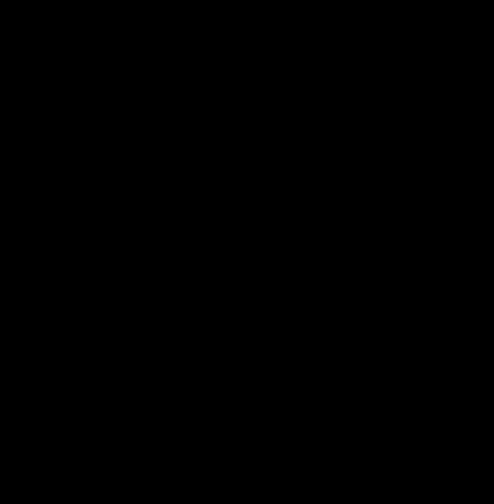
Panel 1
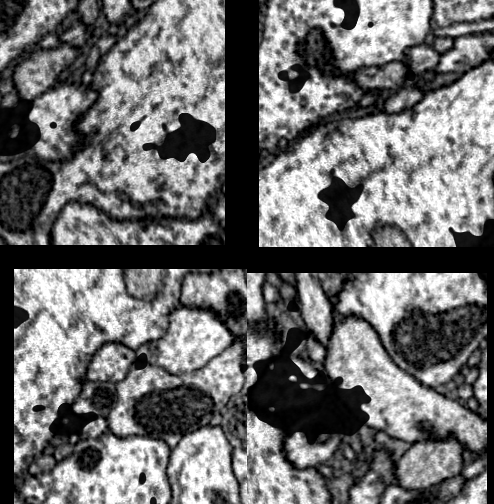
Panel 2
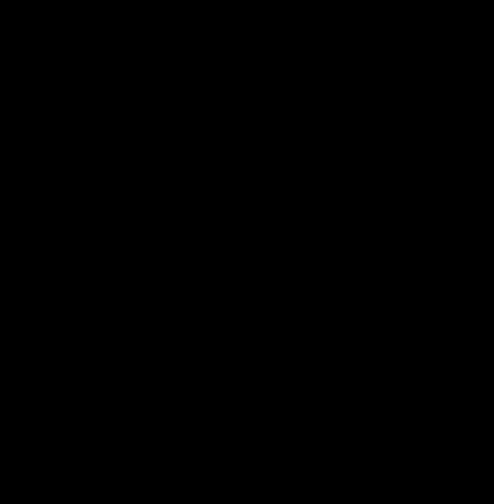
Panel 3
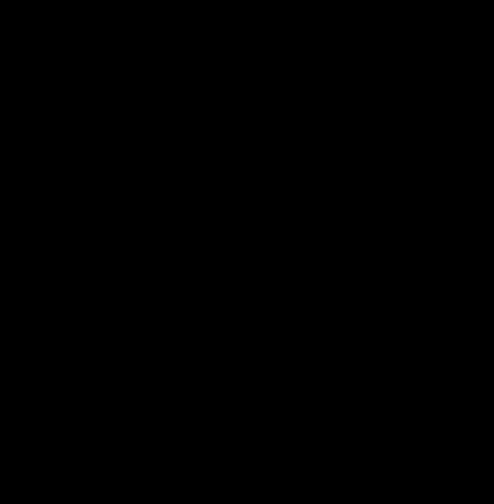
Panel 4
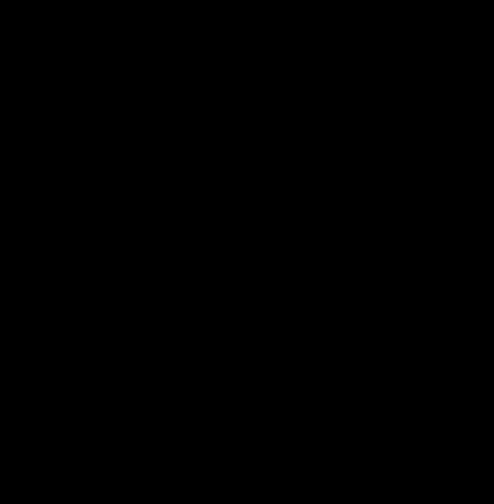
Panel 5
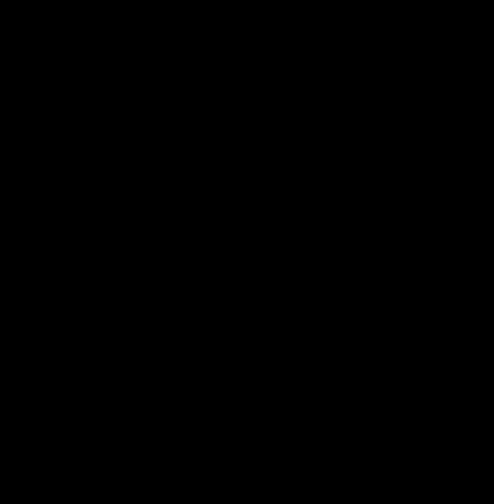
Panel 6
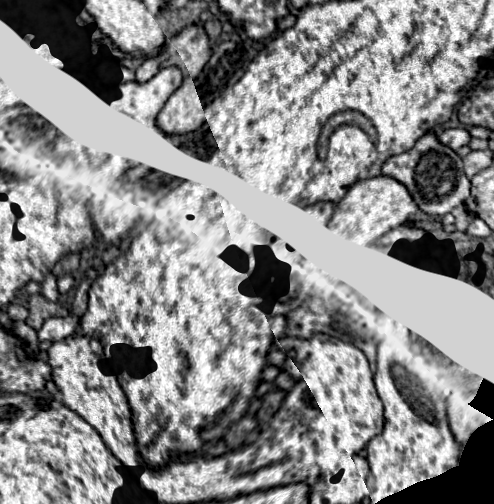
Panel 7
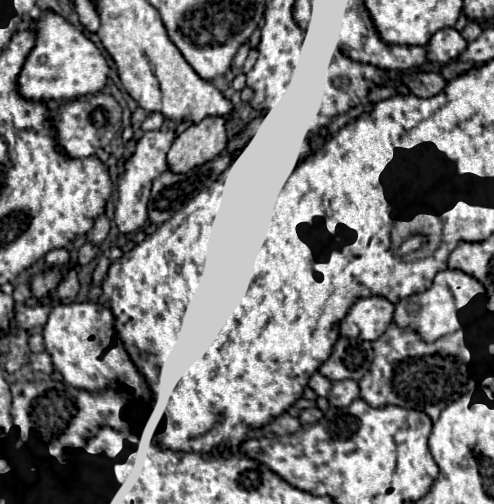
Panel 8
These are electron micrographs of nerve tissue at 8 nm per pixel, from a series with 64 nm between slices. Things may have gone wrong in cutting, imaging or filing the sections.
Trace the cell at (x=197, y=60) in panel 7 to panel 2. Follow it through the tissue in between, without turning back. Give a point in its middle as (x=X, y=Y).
(x=430, y=461)

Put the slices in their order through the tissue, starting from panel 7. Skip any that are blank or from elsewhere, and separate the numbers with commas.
7, 8, 2

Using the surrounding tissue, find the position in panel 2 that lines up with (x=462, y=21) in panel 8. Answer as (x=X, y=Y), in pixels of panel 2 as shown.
(x=429, y=30)

